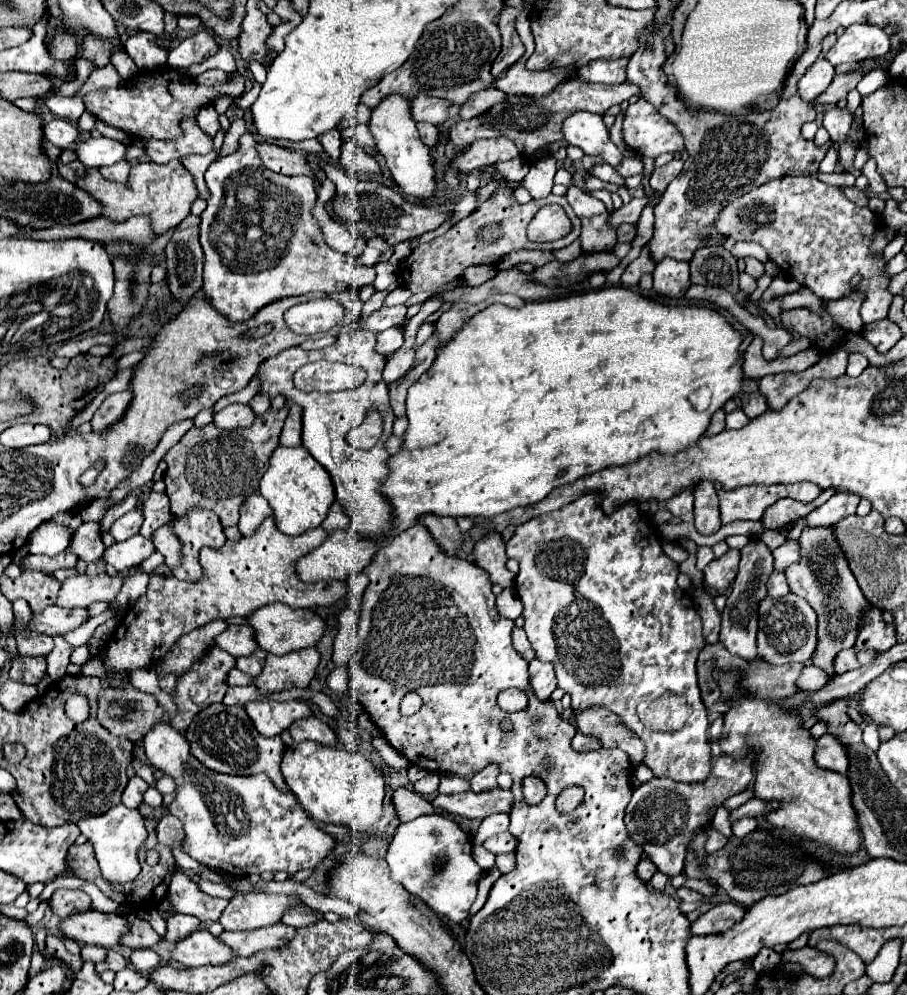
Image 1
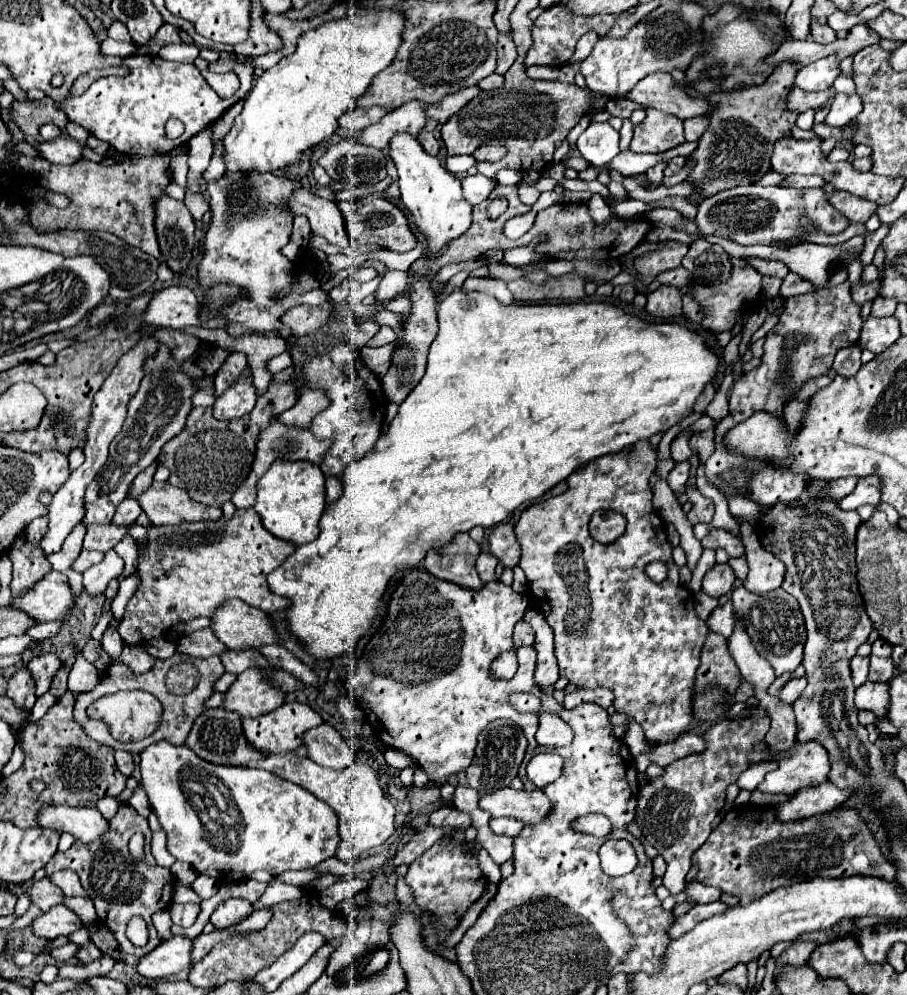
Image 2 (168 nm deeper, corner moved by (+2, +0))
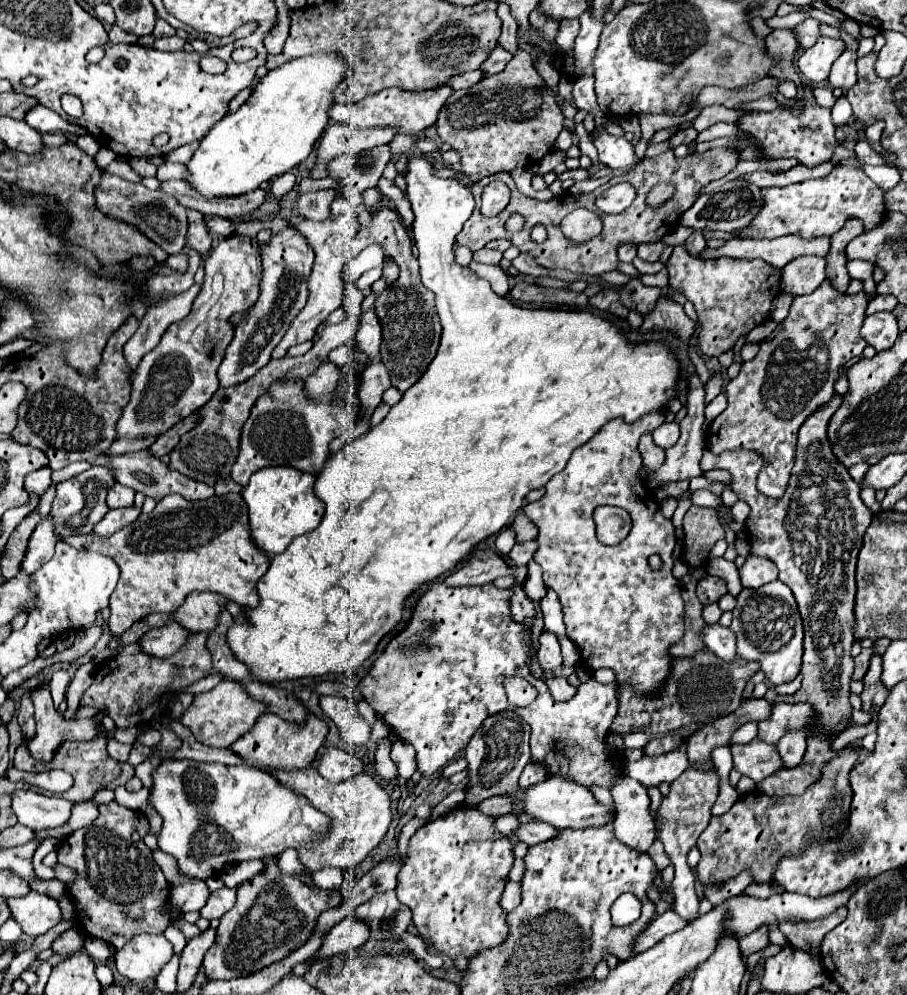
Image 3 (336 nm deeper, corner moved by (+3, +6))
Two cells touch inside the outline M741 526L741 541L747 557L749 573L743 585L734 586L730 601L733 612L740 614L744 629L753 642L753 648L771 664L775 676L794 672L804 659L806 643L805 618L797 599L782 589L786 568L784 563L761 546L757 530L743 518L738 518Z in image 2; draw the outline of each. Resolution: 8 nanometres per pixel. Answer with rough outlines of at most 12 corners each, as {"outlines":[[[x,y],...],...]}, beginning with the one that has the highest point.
{"outlines":[[[743,518],[741,541],[749,573],[744,587],[764,594],[782,588],[784,563],[761,546]],[[780,588],[730,601],[775,676],[804,659],[805,618]]]}

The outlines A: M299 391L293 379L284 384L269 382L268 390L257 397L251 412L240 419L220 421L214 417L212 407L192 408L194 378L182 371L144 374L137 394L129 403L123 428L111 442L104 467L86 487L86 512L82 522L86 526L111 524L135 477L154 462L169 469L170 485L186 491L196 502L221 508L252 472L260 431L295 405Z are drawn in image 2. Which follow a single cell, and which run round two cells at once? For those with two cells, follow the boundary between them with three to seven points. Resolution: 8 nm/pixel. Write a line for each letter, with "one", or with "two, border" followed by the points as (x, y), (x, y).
A: two, border (192, 408), (186, 416), (182, 428), (160, 449), (156, 461)

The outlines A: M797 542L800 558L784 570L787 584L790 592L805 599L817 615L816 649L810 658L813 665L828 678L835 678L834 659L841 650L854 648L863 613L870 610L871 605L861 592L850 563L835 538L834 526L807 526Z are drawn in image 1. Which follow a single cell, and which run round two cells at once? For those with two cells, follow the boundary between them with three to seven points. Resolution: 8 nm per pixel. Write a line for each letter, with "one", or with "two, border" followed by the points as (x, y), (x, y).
A: one

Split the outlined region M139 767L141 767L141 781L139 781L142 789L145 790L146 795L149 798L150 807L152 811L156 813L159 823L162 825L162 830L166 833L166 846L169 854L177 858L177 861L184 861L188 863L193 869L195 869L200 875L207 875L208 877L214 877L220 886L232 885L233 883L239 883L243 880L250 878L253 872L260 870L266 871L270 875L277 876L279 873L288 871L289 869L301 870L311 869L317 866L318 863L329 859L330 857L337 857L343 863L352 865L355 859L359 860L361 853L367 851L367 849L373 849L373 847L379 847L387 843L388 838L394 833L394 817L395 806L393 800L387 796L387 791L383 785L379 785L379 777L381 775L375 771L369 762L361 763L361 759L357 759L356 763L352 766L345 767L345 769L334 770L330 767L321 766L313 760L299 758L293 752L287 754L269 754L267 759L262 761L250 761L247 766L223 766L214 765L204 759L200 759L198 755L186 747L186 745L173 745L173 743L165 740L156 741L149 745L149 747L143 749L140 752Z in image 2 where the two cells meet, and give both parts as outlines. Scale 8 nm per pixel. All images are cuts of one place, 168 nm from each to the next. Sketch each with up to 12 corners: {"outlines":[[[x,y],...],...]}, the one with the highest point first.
{"outlines":[[[165,740],[140,752],[169,854],[220,886],[335,857],[291,781]],[[293,752],[246,767],[304,787],[338,816],[336,857],[387,843],[396,809],[358,758],[334,770]]]}

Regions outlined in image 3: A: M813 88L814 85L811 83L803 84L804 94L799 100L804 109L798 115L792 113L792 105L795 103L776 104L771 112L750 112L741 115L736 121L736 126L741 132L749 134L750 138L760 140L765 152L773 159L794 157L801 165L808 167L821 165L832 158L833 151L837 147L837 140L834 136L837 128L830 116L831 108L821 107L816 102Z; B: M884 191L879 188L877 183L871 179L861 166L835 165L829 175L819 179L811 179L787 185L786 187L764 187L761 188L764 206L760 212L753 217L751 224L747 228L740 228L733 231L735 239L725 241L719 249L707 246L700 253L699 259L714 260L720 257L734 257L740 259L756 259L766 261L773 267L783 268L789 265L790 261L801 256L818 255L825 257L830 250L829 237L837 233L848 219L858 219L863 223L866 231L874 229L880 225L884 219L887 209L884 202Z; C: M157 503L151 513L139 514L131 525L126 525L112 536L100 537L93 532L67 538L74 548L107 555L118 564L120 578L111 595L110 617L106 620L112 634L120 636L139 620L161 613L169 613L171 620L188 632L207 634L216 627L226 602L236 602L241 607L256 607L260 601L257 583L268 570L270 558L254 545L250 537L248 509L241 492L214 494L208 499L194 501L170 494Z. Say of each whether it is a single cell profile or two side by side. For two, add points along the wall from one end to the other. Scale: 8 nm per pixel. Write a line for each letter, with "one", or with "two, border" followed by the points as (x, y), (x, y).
A: one
B: two, border (828, 238), (818, 236), (806, 240), (792, 234), (768, 239), (736, 239)
C: two, border (227, 601), (221, 594), (216, 592), (190, 592), (170, 615)

